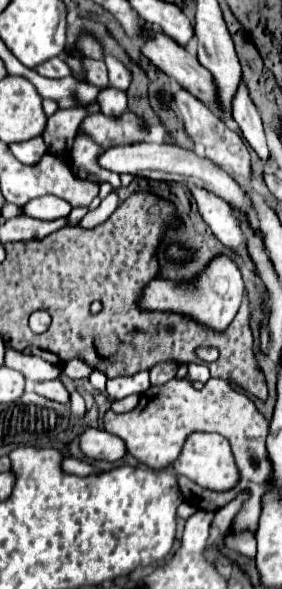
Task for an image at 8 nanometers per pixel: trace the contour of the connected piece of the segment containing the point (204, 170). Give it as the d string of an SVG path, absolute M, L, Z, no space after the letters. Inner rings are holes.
M141 141L141 143L127 143L127 145L117 145L107 151L103 151L97 161L101 163L103 169L115 171L115 173L131 173L135 177L145 177L145 179L155 179L155 181L179 181L187 185L197 185L201 189L207 189L221 199L225 199L233 209L239 209L243 215L247 215L247 221L251 229L263 239L261 229L257 227L257 215L253 215L253 203L245 189L229 177L221 167L211 163L207 157L195 155L191 149L183 149L179 145L167 145L167 143L151 143L151 141Z

